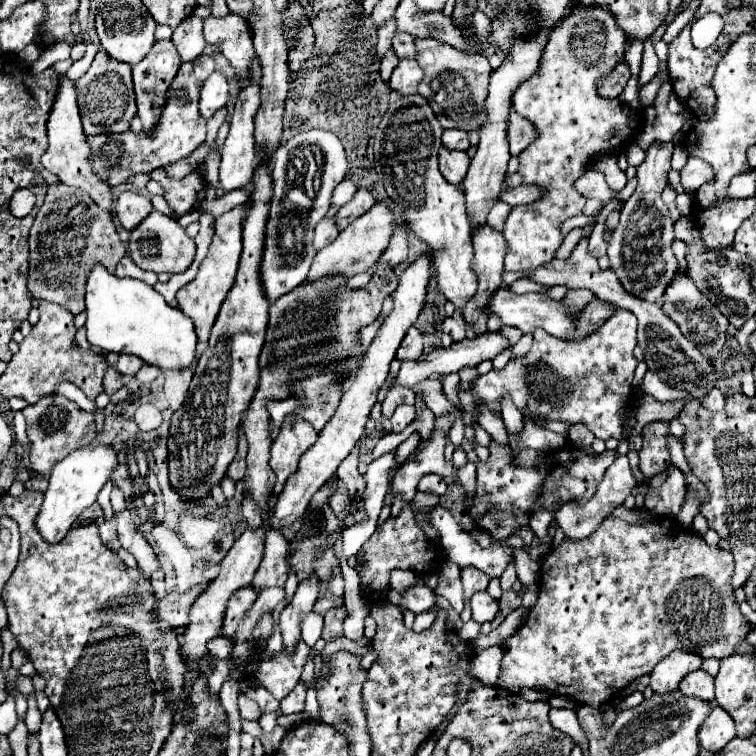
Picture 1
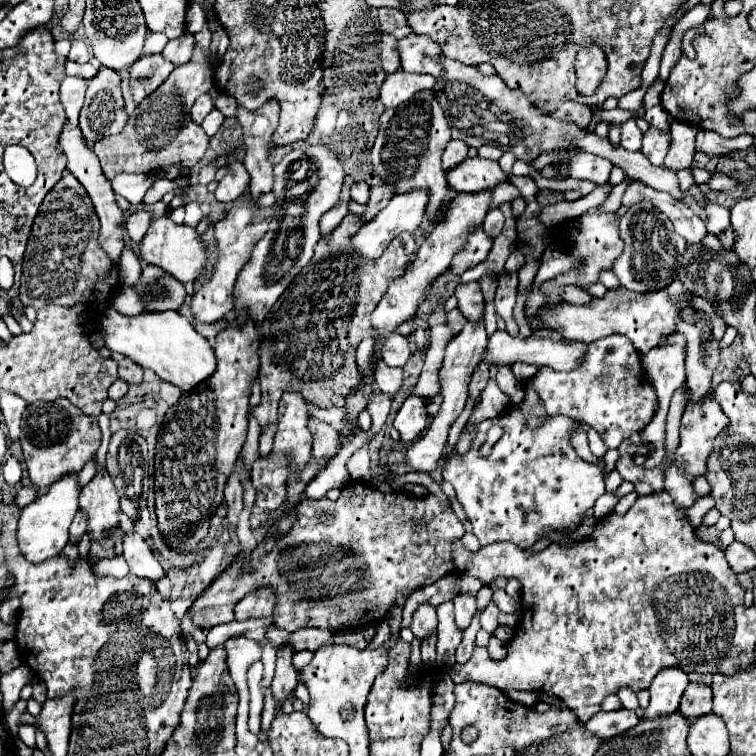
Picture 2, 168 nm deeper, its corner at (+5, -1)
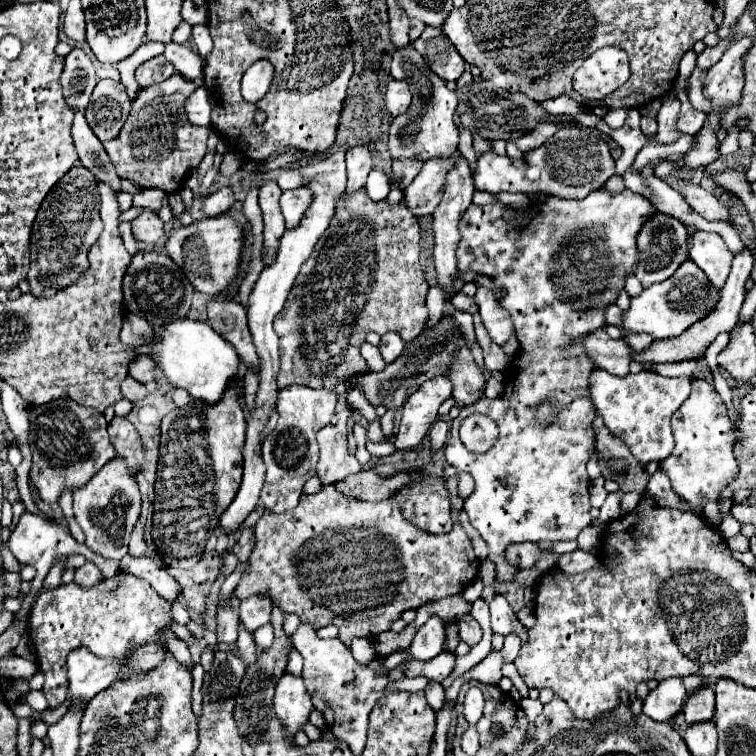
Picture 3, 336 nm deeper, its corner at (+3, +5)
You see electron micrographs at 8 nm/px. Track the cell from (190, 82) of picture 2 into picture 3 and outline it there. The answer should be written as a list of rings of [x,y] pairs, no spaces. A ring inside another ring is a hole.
[[[175,73],[159,85],[139,91],[121,133],[103,143],[119,177],[133,179],[139,187],[157,187],[167,193],[183,187],[181,181],[185,175],[195,169],[207,153],[209,129],[193,127],[193,123],[185,119],[183,103],[195,89],[197,85],[193,81],[187,81],[183,75]]]

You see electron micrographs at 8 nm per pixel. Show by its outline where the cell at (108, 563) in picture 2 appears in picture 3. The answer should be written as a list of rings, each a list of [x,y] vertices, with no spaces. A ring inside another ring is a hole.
[[[87,561],[87,563],[85,563],[83,567],[79,567],[77,573],[75,573],[75,583],[77,583],[77,585],[83,585],[83,587],[93,587],[93,585],[97,585],[101,579],[103,579],[101,569],[99,569],[93,561]]]

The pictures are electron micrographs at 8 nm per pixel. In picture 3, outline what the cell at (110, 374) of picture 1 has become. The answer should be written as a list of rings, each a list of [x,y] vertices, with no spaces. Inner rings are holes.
[[[127,377],[127,379],[121,383],[121,393],[123,393],[125,399],[129,399],[131,403],[135,403],[135,401],[143,399],[145,395],[149,395],[149,389],[147,389],[143,383],[133,381],[131,377]]]

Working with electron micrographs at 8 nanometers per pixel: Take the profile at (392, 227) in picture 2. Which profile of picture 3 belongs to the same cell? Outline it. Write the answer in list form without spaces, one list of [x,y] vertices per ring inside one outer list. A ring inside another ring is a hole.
[[[453,157],[447,161],[429,159],[423,163],[423,169],[413,179],[413,183],[403,191],[405,207],[419,219],[431,215],[441,201],[445,191],[445,173],[453,165]]]

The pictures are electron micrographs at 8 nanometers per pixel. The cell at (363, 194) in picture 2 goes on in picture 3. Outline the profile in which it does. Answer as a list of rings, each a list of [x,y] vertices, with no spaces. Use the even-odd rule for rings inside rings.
[[[371,171],[367,185],[365,185],[365,191],[373,201],[383,201],[391,191],[389,175],[383,173],[383,171]]]

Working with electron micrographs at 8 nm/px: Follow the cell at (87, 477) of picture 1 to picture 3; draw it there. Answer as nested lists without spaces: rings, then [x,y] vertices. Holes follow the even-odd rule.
[[[25,511],[21,517],[19,517],[19,523],[15,525],[13,533],[11,533],[11,539],[7,541],[9,549],[13,551],[15,559],[23,565],[33,565],[37,569],[37,575],[35,579],[43,581],[47,571],[51,569],[53,561],[63,557],[63,555],[73,555],[73,553],[83,553],[87,559],[95,561],[95,564],[99,569],[103,569],[103,577],[105,579],[113,577],[117,571],[119,571],[119,561],[113,559],[105,559],[103,557],[97,557],[95,553],[91,553],[85,545],[77,545],[77,541],[71,537],[69,533],[69,527],[57,519],[47,519],[45,515],[39,515],[39,513],[29,513]]]

